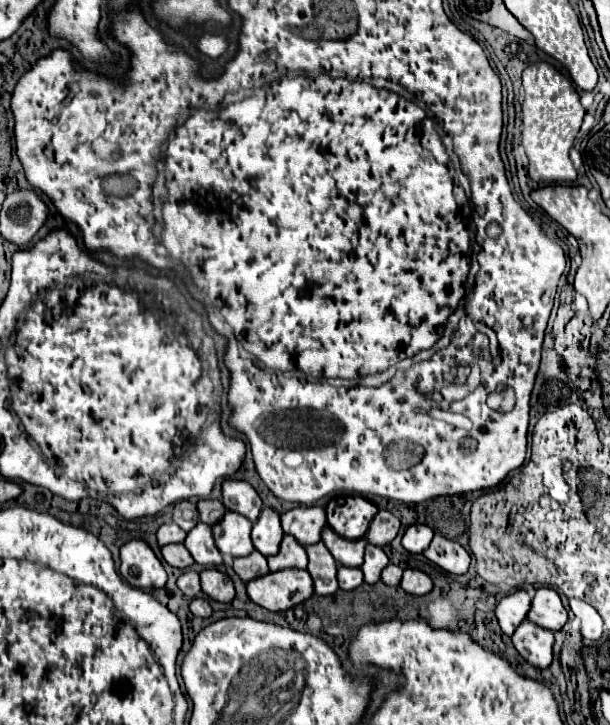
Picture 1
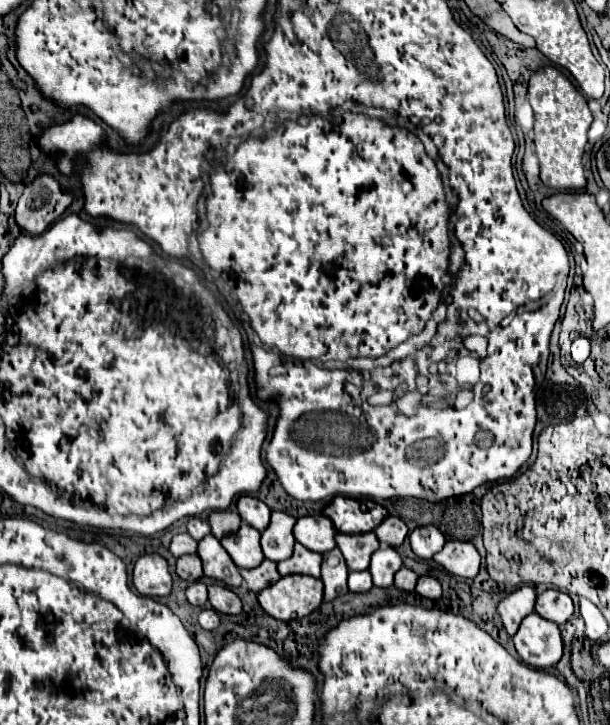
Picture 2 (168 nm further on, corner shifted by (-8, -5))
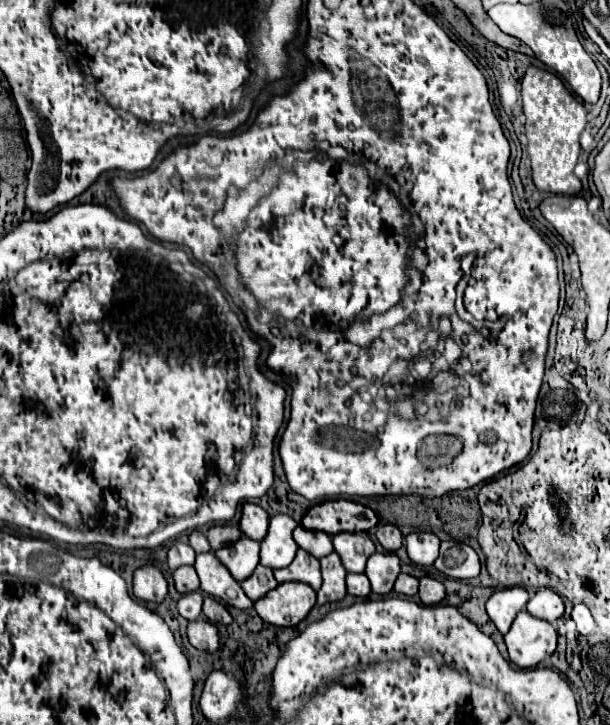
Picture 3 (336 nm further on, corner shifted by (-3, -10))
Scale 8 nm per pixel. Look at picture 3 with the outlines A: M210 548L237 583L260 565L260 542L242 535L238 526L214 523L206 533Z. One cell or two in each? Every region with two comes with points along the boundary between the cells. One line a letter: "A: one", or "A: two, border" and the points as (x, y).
A: two, border (241, 534), (237, 540), (222, 545), (215, 551)

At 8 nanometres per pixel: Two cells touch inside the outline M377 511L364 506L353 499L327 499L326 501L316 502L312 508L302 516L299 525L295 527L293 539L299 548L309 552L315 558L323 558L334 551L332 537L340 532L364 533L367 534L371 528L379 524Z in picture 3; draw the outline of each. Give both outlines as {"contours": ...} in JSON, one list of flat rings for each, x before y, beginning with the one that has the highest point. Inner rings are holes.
{"contours":[[[327,499,316,502,300,520,307,530,325,532,333,537,340,532,367,534,379,524,377,511,353,499]],[[300,524,295,527,293,539,295,539,299,548,318,559,334,551,331,535,316,530,307,530,307,528,301,527]]]}

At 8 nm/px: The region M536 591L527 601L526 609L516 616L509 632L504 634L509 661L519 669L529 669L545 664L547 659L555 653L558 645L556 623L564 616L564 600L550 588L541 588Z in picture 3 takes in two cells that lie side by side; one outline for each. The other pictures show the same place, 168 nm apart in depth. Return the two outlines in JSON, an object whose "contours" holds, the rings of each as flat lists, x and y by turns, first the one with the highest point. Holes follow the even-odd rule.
{"contours":[[[541,588,536,591,527,601,527,612,534,618,540,618,556,626,557,620,564,616,564,600,550,588]],[[526,609,516,616,509,632,504,634,509,661,519,669,538,667,555,653,558,645,556,626,534,618]]]}

